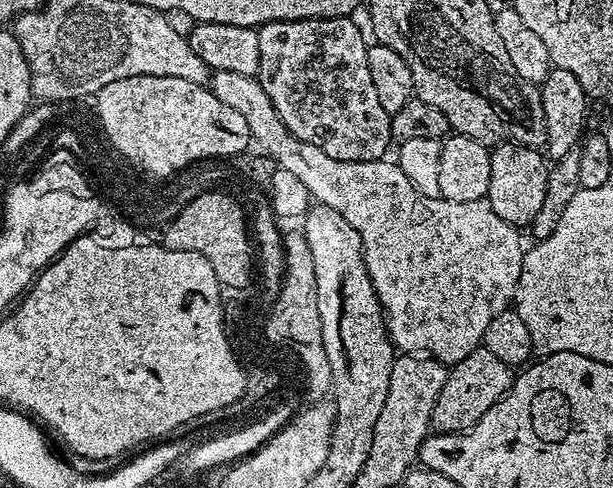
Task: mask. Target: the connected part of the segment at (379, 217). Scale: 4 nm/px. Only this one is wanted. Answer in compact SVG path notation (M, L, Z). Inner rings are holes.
M216 71L211 77L211 88L215 99L219 99L219 103L227 103L227 107L231 107L234 111L239 111L239 115L243 115L243 119L249 128L250 138L256 144L258 141L266 150L261 149L280 168L291 171L291 175L296 175L299 178L299 183L303 183L307 187L310 198L316 204L326 205L335 211L339 211L339 215L343 215L343 219L347 219L347 223L351 223L351 227L355 227L355 231L361 240L361 254L365 260L367 275L381 304L381 312L385 314L385 329L389 332L389 341L393 344L394 350L405 355L424 355L426 358L441 362L446 367L452 367L459 364L463 359L467 359L467 355L471 355L471 351L479 348L485 340L487 323L491 323L491 319L495 319L495 315L499 315L503 310L510 308L517 296L517 284L519 283L519 275L523 267L526 250L526 246L521 245L520 235L517 234L520 233L518 226L507 223L507 219L499 219L499 215L495 215L495 207L491 207L488 199L480 201L449 201L443 196L428 197L427 195L419 195L419 191L415 191L411 179L407 179L407 175L403 175L403 171L392 160L340 161L339 159L331 159L331 155L327 155L319 147L315 147L311 143L303 143L298 137L293 137L291 131L287 131L287 127L283 123L283 119L279 119L271 99L267 99L267 91L263 91L263 87L256 77L238 75L235 71Z

